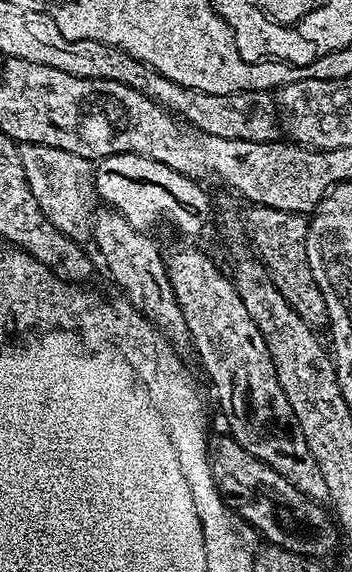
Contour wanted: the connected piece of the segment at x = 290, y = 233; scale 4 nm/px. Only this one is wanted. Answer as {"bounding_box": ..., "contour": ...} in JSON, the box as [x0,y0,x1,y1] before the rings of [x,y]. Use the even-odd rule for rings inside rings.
{"bounding_box":[247,205,327,324],"contour":[[[258,205],[252,206],[250,210],[247,215],[247,227],[251,237],[249,241],[256,256],[266,265],[272,281],[306,323],[326,324],[327,306],[320,287],[312,279],[312,270],[309,269],[308,229],[305,226],[304,216],[298,211],[282,211]]]}

